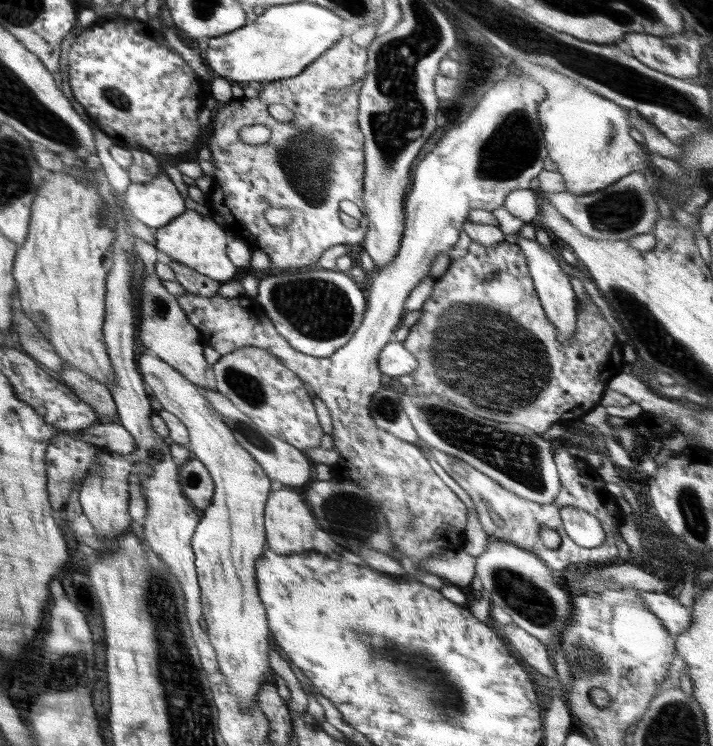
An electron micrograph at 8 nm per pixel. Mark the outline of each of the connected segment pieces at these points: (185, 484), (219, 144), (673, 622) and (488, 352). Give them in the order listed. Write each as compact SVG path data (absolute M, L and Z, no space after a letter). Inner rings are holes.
M190 458L180 466L180 483L182 494L203 513L211 504L215 491L208 469L199 460Z
M342 35L340 40L336 41L336 44L333 44L326 52L322 53L322 56L319 56L312 64L309 64L300 74L296 76L291 76L290 78L283 78L280 80L272 82L262 82L262 89L259 91L258 97L252 98L233 98L230 102L222 106L222 110L218 110L216 114L216 122L214 122L214 132L208 140L208 148L212 152L212 163L214 163L215 169L213 174L213 185L211 192L208 194L209 198L209 209L213 214L219 214L224 217L226 220L225 225L223 225L224 230L228 230L230 237L236 237L238 234L244 236L245 241L254 248L254 250L263 250L265 254L270 257L271 268L276 267L278 270L286 270L288 268L302 268L308 265L315 265L315 263L323 256L324 252L328 248L336 244L360 244L365 239L368 226L368 217L365 215L365 208L362 203L362 196L364 194L364 183L363 176L365 173L365 157L364 157L364 148L365 148L365 137L360 131L358 124L358 107L359 107L359 95L350 92L343 92L343 99L335 105L331 105L326 100L326 93L330 90L343 90L352 86L357 80L363 79L366 76L367 72L367 48L355 44L350 39L349 35ZM269 104L282 104L286 106L288 110L292 110L294 113L294 120L291 123L283 124L277 121L272 120L270 113L268 113ZM252 125L266 125L271 130L270 140L264 145L259 146L250 146L246 142L242 142L239 138L238 133L241 128L244 126ZM342 201L352 201L354 204L357 204L361 212L364 213L362 218L358 219L358 227L356 229L350 229L346 227L342 221L340 221L340 207L338 204ZM268 208L286 208L292 213L292 221L289 224L282 226L272 226L266 221L264 217L264 212Z
M636 590L648 608L671 636L682 635L692 623L692 612L685 608L670 592L644 592Z
M472 241L467 254L452 261L448 270L442 276L434 279L432 294L428 297L428 300L423 302L419 320L409 328L410 332L402 342L404 348L411 352L412 356L418 361L417 367L409 374L414 380L414 384L408 388L406 393L419 394L420 396L423 394L439 394L478 416L484 416L484 418L490 418L490 420L496 420L496 422L521 424L529 428L530 431L536 432L536 434L542 434L552 424L580 421L590 410L600 404L601 397L607 389L608 380L628 371L628 365L622 357L622 343L614 334L614 329L612 329L610 323L600 313L597 305L591 302L591 299L580 300L577 298L577 330L572 338L571 345L569 345L570 348L556 340L556 327L546 318L543 306L535 291L532 277L528 272L526 255L516 243L510 244L506 241L500 241L492 246L484 246Z

